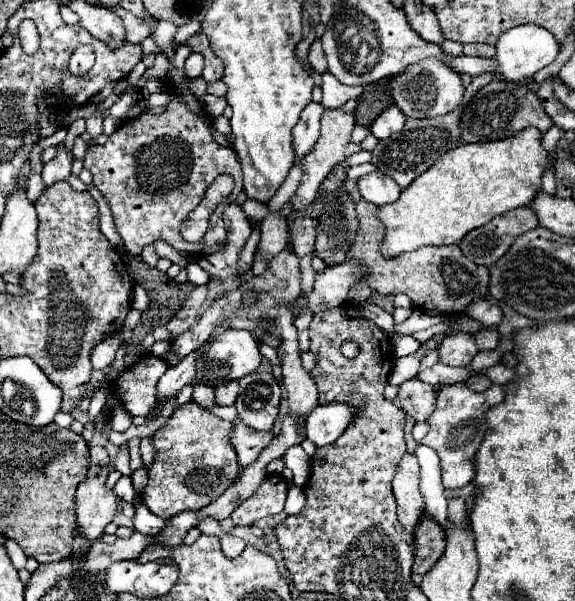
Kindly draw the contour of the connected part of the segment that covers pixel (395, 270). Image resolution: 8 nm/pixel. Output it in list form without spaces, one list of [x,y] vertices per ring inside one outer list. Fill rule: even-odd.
[[[348,179],[346,189],[356,199],[356,211],[360,217],[360,231],[352,245],[350,257],[362,259],[370,267],[372,273],[368,275],[366,283],[376,293],[406,293],[416,308],[433,310],[438,307],[438,311],[446,314],[458,314],[472,302],[473,298],[480,299],[482,295],[488,293],[488,269],[466,259],[458,249],[458,245],[422,247],[414,253],[398,255],[398,259],[382,259],[382,255],[378,255],[378,243],[382,243],[384,239],[384,231],[382,223],[378,223],[376,217],[378,207],[360,197],[360,193],[356,191],[356,181]],[[458,271],[466,271],[466,275]]]

